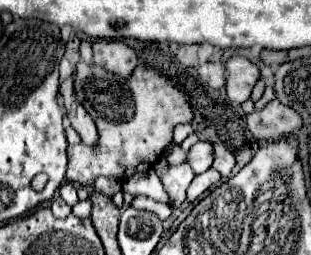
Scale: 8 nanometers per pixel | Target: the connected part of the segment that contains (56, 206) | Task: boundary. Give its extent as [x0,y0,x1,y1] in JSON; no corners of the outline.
[51,196,71,220]

